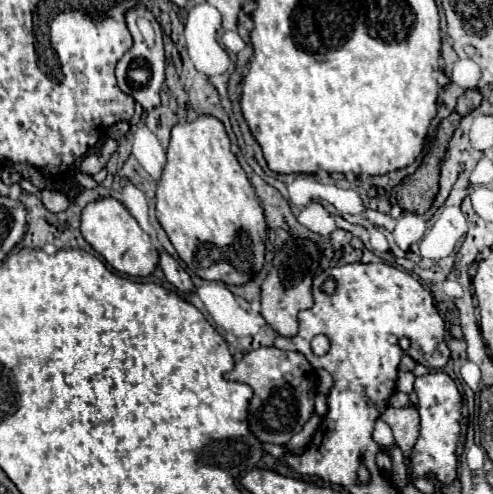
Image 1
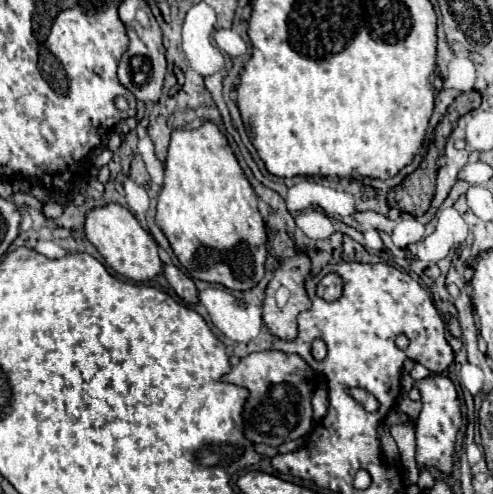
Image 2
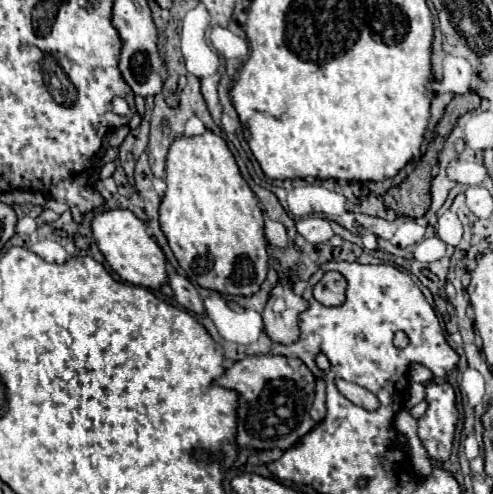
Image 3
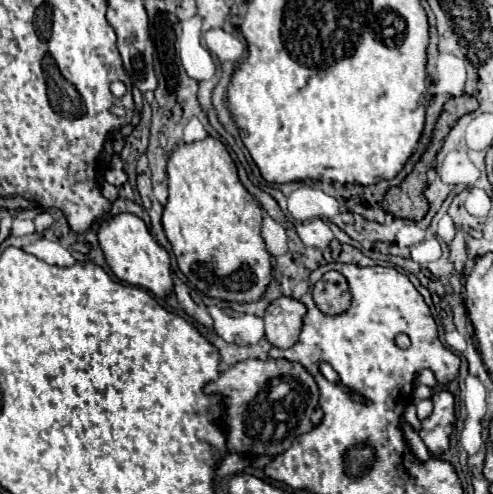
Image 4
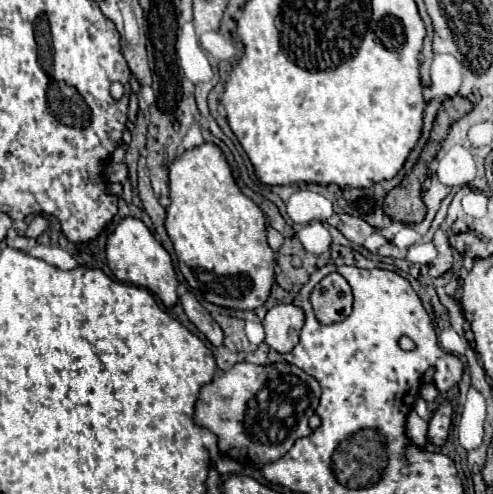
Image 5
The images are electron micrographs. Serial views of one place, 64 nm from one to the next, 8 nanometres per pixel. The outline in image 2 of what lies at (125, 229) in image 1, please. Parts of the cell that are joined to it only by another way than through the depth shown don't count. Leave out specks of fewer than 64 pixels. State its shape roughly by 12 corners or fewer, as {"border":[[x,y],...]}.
{"border":[[120,204],[90,210],[86,236],[128,280],[162,274],[158,244]]}

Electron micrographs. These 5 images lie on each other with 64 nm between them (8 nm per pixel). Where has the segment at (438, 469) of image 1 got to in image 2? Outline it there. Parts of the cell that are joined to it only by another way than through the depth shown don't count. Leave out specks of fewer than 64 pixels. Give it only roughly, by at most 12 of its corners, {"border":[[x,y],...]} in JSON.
{"border":[[446,376],[416,384],[418,466],[452,470],[462,425],[456,388]]}

